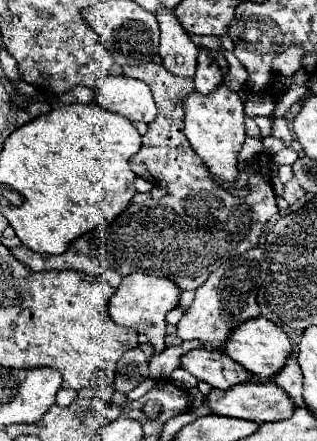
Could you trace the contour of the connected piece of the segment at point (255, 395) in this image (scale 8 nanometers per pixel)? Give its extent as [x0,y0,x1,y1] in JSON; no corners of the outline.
[206,383,294,421]

